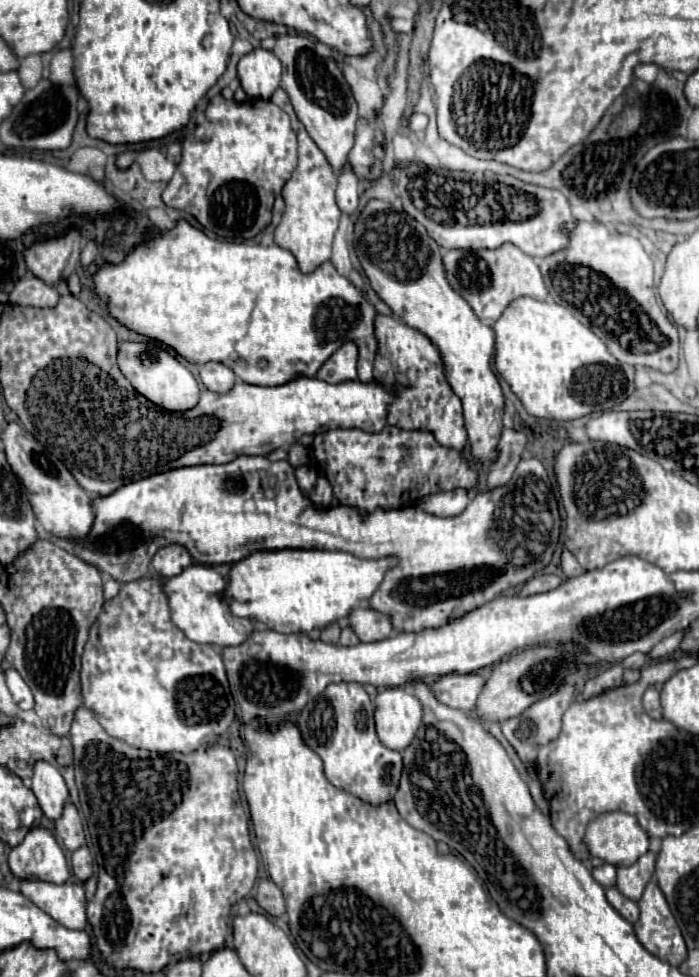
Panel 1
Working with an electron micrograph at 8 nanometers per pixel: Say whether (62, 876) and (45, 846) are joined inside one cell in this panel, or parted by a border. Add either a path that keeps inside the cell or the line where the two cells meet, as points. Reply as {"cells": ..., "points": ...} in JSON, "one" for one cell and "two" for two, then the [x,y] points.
{"cells":"one","points":[[63,869]]}

